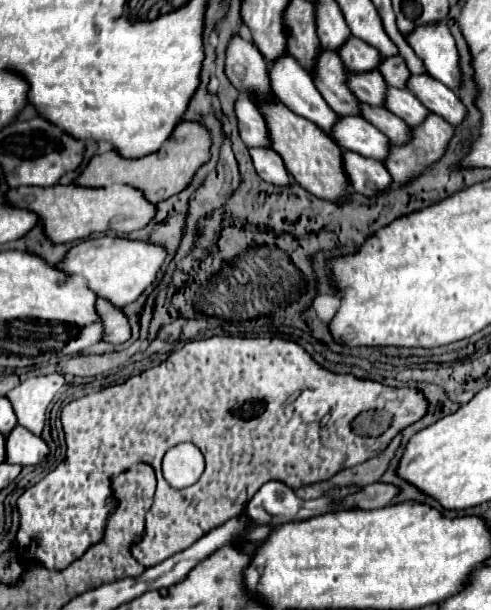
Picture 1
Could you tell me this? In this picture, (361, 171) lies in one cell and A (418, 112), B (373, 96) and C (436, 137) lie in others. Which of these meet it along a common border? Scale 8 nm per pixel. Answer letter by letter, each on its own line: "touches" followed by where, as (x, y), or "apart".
A: apart
B: apart
C: touches (388, 172)

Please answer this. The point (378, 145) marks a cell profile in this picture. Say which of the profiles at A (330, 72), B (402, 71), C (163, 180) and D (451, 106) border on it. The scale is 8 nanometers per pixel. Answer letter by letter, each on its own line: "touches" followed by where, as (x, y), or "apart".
A: touches (350, 115)
B: apart
C: apart
D: apart

